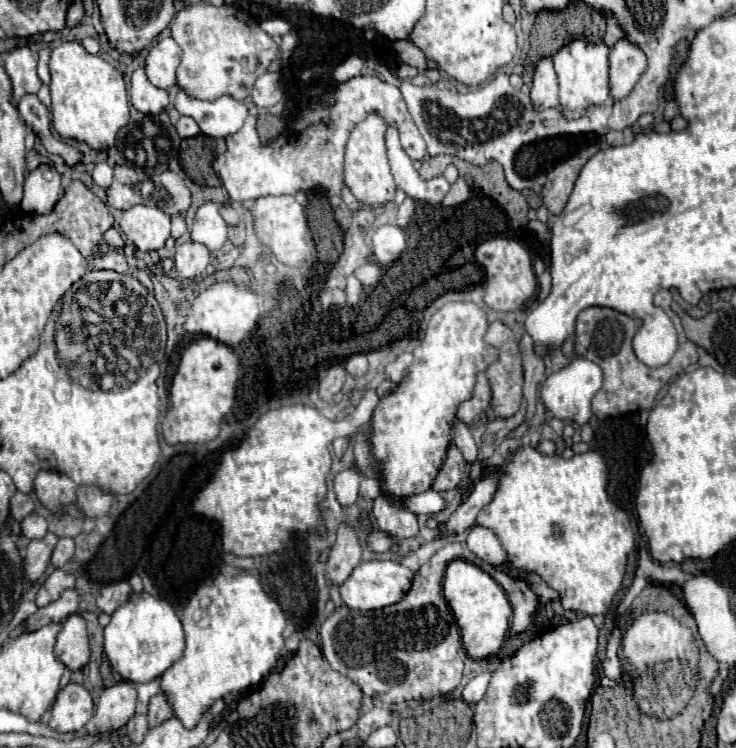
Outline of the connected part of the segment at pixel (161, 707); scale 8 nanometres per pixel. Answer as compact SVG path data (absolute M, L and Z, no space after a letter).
M156 694L156 696L150 698L146 718L148 718L148 728L156 728L164 720L172 718L172 708L170 708L170 704L168 704L164 694Z

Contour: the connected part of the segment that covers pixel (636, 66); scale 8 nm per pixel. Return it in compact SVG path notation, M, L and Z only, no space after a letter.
M622 38L610 52L610 96L612 100L622 100L630 94L636 80L646 68L646 56L632 44Z

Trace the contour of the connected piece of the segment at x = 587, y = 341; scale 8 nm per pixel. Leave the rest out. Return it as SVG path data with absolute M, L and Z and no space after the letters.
M660 290L654 296L654 304L660 306L672 318L672 322L678 330L678 350L676 350L674 358L662 368L648 368L640 360L634 360L632 338L634 338L634 332L640 328L640 320L628 318L626 314L612 310L612 308L604 308L604 306L590 306L590 308L586 308L578 314L574 356L588 356L588 360L596 362L604 372L604 384L596 392L596 396L592 398L592 414L598 420L604 420L604 418L610 418L610 416L620 416L620 414L626 414L626 412L652 408L654 398L664 388L664 384L668 384L672 378L676 378L678 372L696 364L696 360L698 360L696 346L684 336L682 324L678 322L678 314L672 312L670 302L672 302L672 296L670 296L668 290Z

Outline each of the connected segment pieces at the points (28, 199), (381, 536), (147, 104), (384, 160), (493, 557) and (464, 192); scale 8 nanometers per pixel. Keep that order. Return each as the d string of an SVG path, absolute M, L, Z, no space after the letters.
M38 166L24 180L24 204L26 212L48 214L64 194L60 174L50 166Z
M376 532L376 534L370 534L368 544L376 552L388 552L390 546L392 546L392 536L386 534L386 532Z
M140 66L132 74L130 102L136 110L140 110L144 114L156 114L168 106L168 92L150 84L150 80L144 72L144 66Z
M368 114L366 120L356 124L356 128L350 134L348 146L346 146L346 162L344 162L344 182L350 188L350 192L356 196L356 200L364 206L378 208L394 200L396 194L396 184L388 166L388 156L386 156L386 124L380 116Z
M474 526L470 528L468 536L466 536L466 544L468 548L480 556L484 562L492 564L492 566L500 566L504 564L506 552L500 544L500 540L496 540L496 534L484 526Z
M458 178L458 180L452 184L452 188L450 188L450 192L446 194L446 198L442 200L442 204L444 204L444 206L460 206L462 202L468 200L468 194L470 194L470 186L466 184L464 178Z

